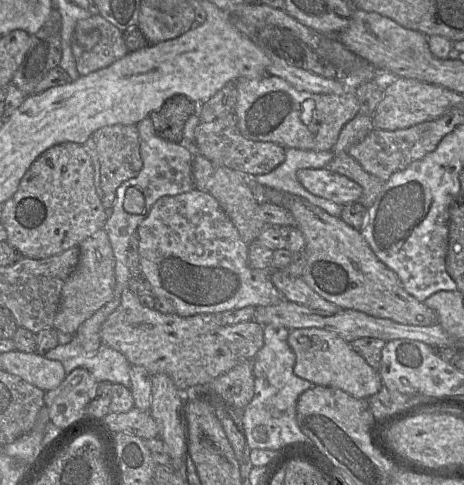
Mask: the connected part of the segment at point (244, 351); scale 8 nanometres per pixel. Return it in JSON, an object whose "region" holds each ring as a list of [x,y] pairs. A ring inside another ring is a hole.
{"region":[[[255,321],[223,325],[219,336],[240,360],[252,360],[264,345],[263,326]]]}

